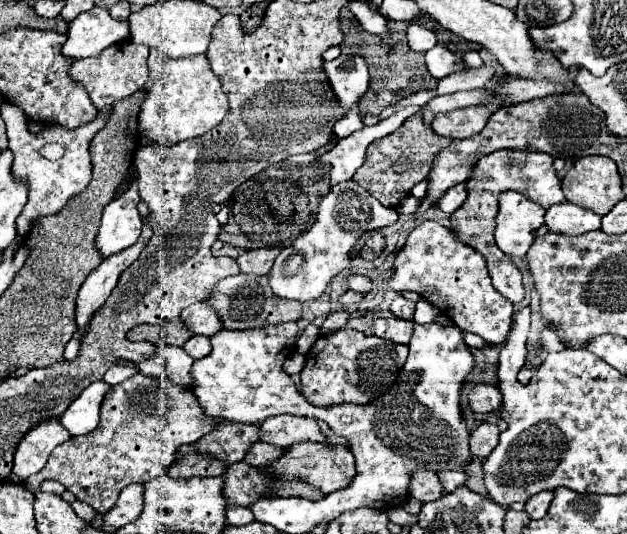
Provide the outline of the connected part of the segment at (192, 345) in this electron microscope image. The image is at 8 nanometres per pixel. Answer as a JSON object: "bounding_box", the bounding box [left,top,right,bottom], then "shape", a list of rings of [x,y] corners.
{"bounding_box":[182,336,212,360],"shape":[[[192,336],[182,348],[184,348],[186,354],[190,354],[194,360],[198,360],[200,356],[206,356],[206,354],[212,350],[208,336]]]}

